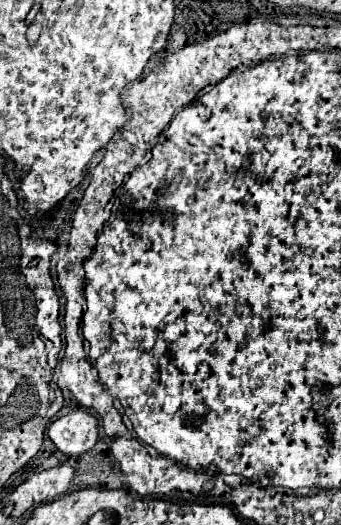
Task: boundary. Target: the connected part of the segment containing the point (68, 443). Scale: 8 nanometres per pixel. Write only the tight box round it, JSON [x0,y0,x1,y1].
[47,411,99,455]

